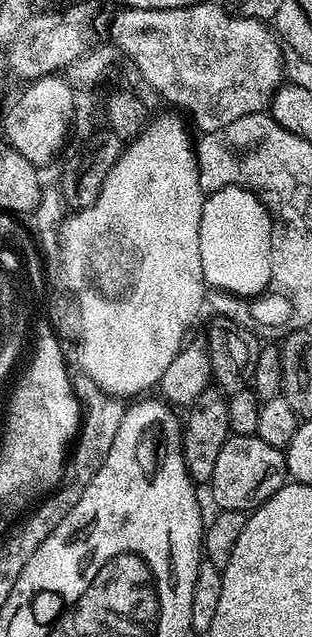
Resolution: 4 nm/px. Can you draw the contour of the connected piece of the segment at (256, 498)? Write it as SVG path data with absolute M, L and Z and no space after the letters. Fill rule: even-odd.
M230 435L223 450L219 450L219 458L215 462L215 474L211 481L213 500L220 511L235 510L248 514L263 502L267 502L271 494L278 492L286 484L288 476L282 449L267 446L267 442L260 440L257 435Z

